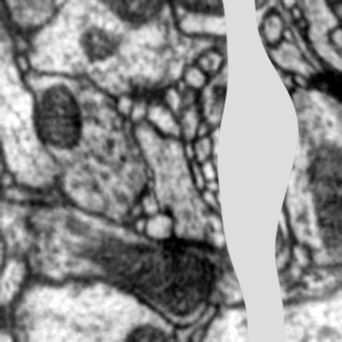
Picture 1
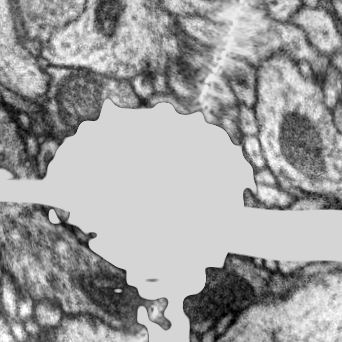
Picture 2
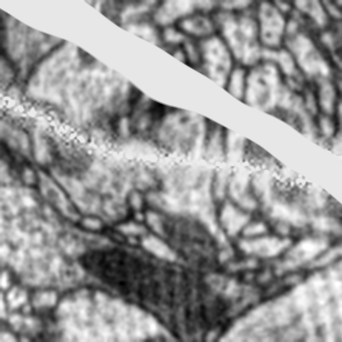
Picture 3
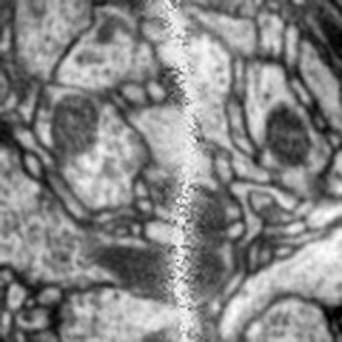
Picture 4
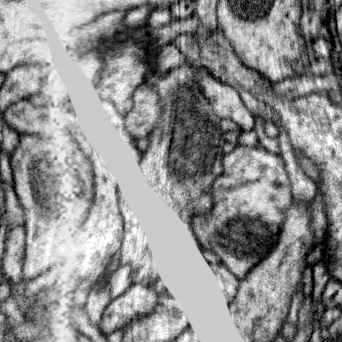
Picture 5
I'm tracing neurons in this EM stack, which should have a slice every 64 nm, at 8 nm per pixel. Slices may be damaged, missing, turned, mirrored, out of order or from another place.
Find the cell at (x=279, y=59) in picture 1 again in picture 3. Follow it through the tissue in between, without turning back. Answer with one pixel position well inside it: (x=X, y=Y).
(x=316, y=67)

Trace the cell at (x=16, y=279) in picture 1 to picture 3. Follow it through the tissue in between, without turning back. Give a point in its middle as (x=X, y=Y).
(x=44, y=302)

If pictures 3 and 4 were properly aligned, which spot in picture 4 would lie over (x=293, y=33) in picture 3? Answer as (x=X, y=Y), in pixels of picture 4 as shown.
(x=291, y=33)

